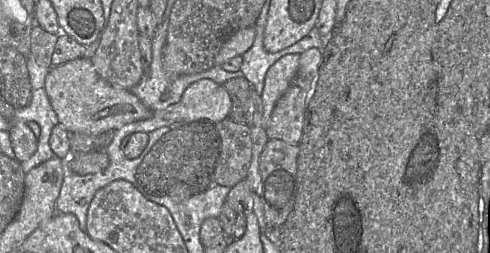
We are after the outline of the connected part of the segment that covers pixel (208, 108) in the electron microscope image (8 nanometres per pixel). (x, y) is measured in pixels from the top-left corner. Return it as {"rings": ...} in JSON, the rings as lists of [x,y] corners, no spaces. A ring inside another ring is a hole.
{"rings":[[[210,79],[192,83],[184,91],[181,104],[184,106],[182,121],[208,120],[213,123],[228,118],[231,99],[226,89]]]}

